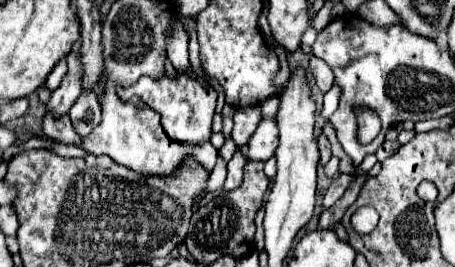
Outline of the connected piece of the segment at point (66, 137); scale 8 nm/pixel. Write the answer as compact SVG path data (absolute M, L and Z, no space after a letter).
M45 114L43 116L43 134L57 142L63 142L63 144L79 144L79 138L77 138L67 114L65 114L65 118L49 118Z

